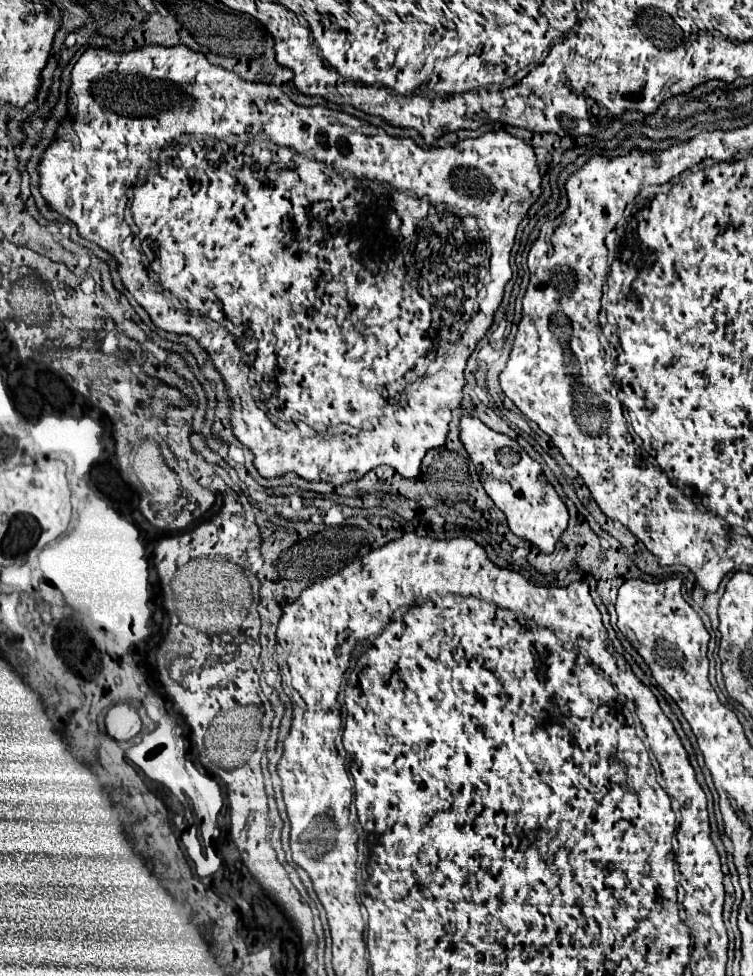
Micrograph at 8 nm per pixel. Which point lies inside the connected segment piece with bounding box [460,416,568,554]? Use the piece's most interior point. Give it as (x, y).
(515, 482)

